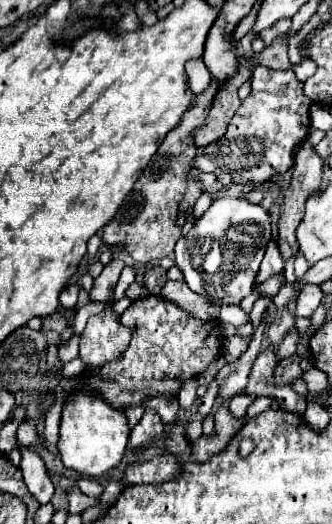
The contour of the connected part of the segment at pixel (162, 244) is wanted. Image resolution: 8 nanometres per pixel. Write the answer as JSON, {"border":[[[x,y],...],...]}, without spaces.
{"border":[[[211,78],[209,88],[203,90],[201,94],[197,94],[189,112],[183,114],[181,124],[177,128],[173,128],[169,132],[169,136],[165,136],[157,154],[153,154],[151,162],[145,166],[145,172],[135,182],[133,190],[125,196],[115,218],[103,226],[103,242],[105,244],[125,242],[127,252],[139,264],[147,264],[151,260],[161,260],[165,256],[171,256],[177,240],[181,238],[181,228],[175,224],[175,218],[179,212],[179,202],[187,188],[191,162],[193,162],[193,156],[197,150],[197,146],[191,138],[191,132],[195,128],[199,128],[201,122],[205,122],[215,92],[217,92],[217,78]]]}

